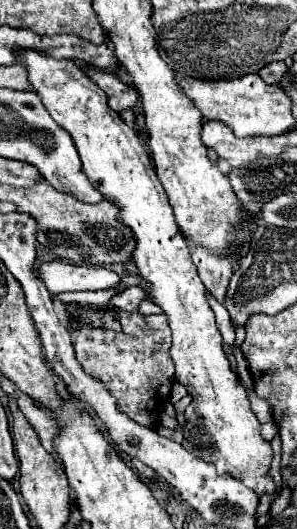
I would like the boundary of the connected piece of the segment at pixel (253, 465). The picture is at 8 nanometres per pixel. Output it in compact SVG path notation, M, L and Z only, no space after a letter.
M23 49L17 63L25 65L29 83L41 97L49 115L71 135L83 161L83 173L105 197L119 205L119 219L135 233L137 249L133 251L133 261L139 275L153 283L153 303L165 311L173 331L169 353L175 363L175 381L185 385L195 399L185 409L183 447L195 457L213 463L219 475L229 473L243 481L259 497L275 491L275 483L267 475L271 445L263 441L247 393L229 367L221 333L215 327L215 315L205 299L205 285L197 275L165 189L157 179L151 157L137 139L137 133L123 123L119 113L109 109L105 91L89 79L77 61L55 59L35 49Z

